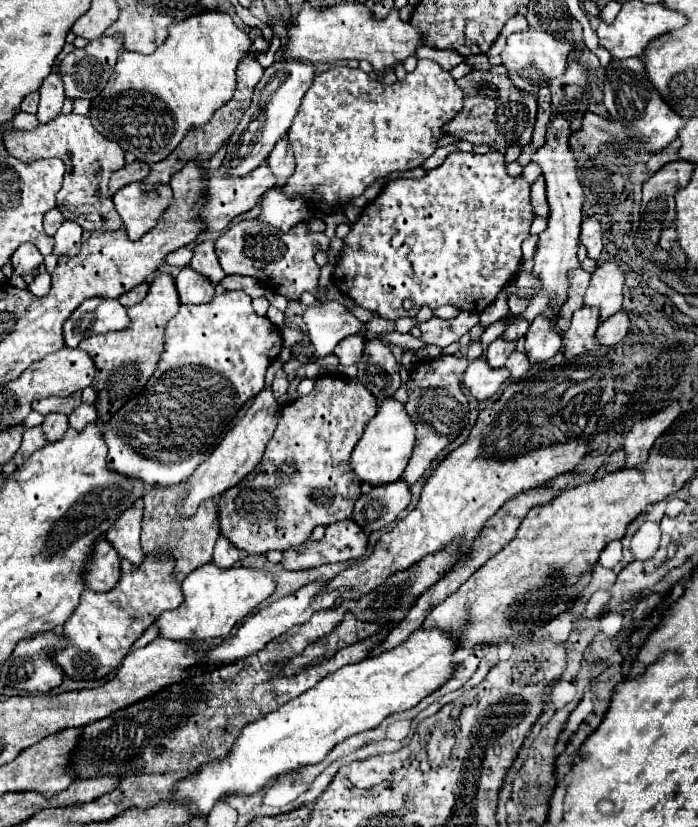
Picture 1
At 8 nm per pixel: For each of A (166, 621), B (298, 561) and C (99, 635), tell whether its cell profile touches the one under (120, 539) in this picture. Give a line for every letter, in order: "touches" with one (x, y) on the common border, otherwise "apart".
A: apart
B: apart
C: touches (131, 562)

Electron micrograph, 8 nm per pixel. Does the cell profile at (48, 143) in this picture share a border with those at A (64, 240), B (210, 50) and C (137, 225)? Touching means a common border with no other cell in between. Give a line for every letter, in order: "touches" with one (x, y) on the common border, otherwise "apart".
A: touches (76, 222)
B: touches (104, 135)
C: touches (116, 209)

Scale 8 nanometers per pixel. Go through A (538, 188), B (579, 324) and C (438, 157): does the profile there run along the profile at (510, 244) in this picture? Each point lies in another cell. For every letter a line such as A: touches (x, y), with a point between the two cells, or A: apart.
A: touches (530, 202)
B: apart
C: touches (443, 160)

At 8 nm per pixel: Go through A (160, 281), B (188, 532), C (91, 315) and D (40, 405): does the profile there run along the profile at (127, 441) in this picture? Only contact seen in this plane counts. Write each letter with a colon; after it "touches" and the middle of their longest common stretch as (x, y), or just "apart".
A: touches (154, 369)
B: touches (164, 486)
C: apart
D: apart

